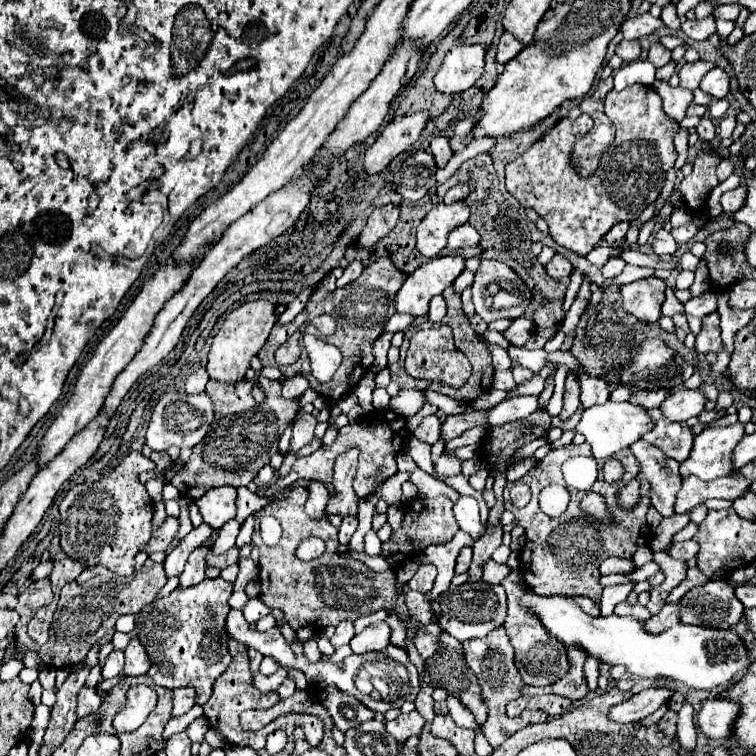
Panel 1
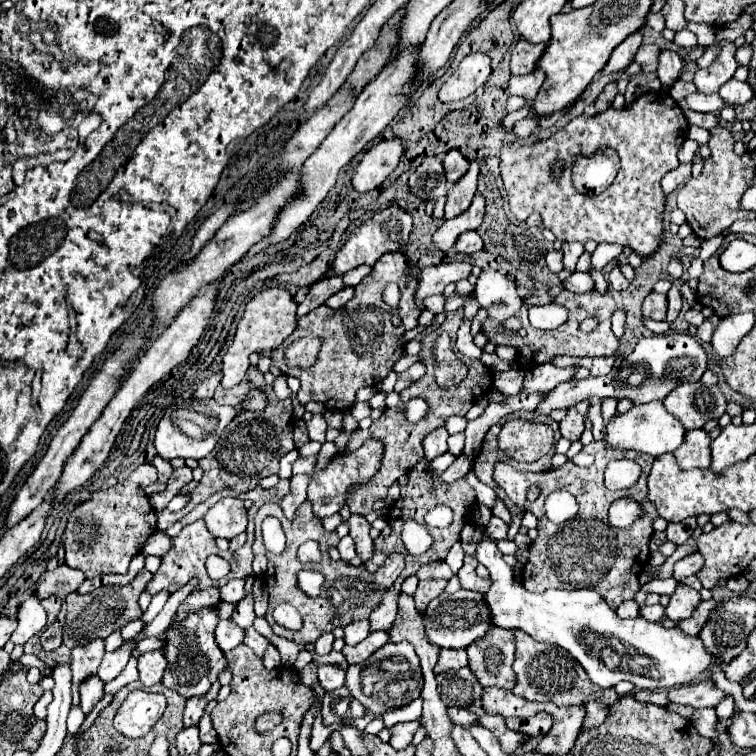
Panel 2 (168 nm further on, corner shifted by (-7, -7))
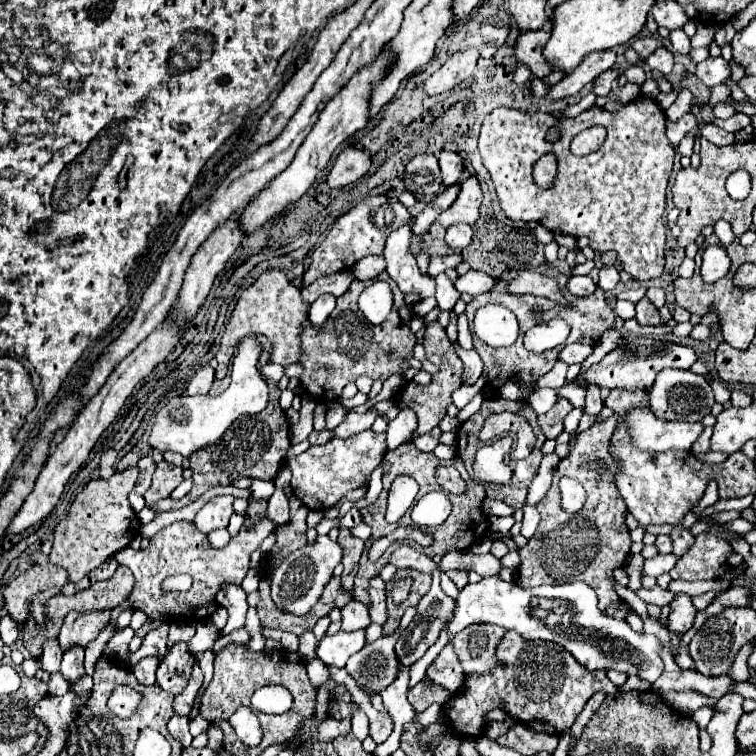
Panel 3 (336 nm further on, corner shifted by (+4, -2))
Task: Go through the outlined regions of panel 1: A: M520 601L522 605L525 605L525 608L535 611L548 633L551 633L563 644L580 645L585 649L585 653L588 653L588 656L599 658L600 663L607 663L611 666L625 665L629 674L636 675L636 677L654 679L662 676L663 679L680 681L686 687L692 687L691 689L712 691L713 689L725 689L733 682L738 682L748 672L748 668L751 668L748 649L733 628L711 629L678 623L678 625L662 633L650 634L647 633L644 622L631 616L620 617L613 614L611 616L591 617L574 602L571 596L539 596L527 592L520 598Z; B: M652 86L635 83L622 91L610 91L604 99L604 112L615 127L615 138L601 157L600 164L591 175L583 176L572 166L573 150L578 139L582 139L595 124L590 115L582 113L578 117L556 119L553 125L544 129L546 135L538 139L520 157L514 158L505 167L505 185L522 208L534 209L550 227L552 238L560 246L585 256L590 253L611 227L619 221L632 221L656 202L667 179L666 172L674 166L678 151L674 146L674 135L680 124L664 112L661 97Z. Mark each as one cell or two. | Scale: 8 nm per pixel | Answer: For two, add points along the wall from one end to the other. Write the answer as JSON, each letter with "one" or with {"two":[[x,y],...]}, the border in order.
{"A":"one","B":"one"}

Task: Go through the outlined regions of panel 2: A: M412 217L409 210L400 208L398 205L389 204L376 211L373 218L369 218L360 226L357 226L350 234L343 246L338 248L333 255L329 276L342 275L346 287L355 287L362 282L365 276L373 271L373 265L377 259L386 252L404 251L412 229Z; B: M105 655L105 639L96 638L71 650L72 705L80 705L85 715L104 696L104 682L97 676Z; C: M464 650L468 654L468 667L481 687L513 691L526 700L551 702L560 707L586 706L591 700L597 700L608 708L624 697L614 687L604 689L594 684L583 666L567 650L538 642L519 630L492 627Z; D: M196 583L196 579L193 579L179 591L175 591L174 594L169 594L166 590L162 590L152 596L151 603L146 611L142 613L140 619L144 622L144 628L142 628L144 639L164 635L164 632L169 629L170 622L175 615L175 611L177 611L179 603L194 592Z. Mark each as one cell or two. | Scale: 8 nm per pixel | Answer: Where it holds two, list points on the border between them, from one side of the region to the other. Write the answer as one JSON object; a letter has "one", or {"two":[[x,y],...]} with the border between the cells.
{"A":{"two":[[372,267],[362,263],[341,274]]},"B":{"two":[[95,675],[89,675],[78,686],[80,704]]},"C":{"two":[[514,631],[515,648],[511,667],[515,682],[511,688],[512,690]]},"D":{"two":[[170,594],[154,618],[144,624]]}}

